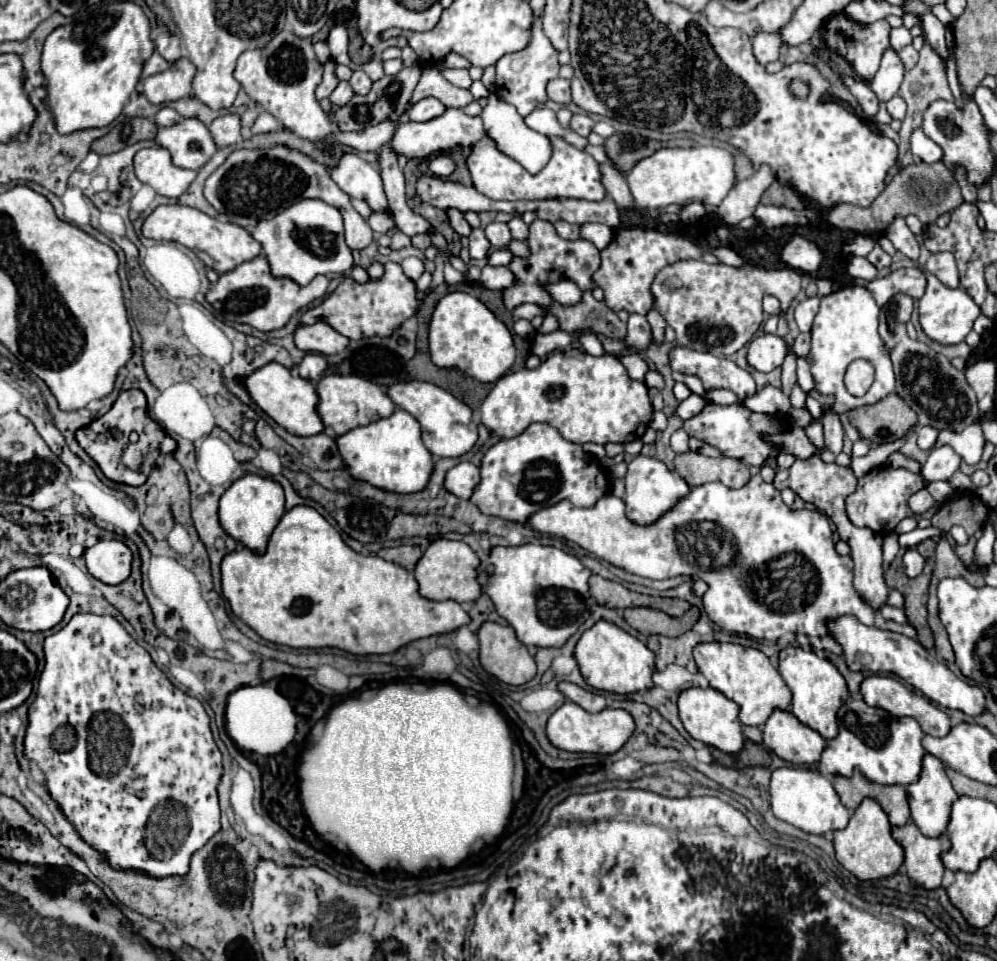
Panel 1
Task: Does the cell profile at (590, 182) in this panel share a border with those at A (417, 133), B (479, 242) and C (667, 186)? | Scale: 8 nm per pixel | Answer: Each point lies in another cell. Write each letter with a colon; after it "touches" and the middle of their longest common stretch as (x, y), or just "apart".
A: touches (477, 141)
B: apart
C: apart

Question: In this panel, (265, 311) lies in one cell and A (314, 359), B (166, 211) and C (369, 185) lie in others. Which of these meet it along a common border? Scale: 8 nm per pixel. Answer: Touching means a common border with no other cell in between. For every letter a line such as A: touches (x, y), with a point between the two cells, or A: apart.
A: apart
B: touches (241, 263)
C: apart

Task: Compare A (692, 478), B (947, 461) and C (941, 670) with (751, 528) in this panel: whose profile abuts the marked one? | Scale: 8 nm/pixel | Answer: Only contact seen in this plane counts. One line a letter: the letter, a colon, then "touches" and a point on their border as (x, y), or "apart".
A: touches (723, 484)
B: apart
C: touches (846, 614)

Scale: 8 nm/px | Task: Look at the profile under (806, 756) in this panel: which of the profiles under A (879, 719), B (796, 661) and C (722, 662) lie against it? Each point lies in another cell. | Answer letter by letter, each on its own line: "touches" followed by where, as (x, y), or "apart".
A: touches (820, 754)
B: touches (808, 726)
C: touches (771, 714)

